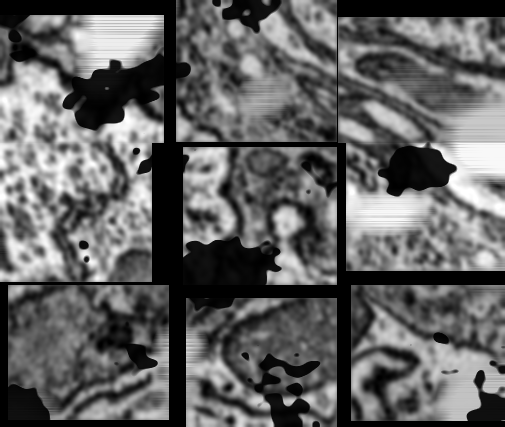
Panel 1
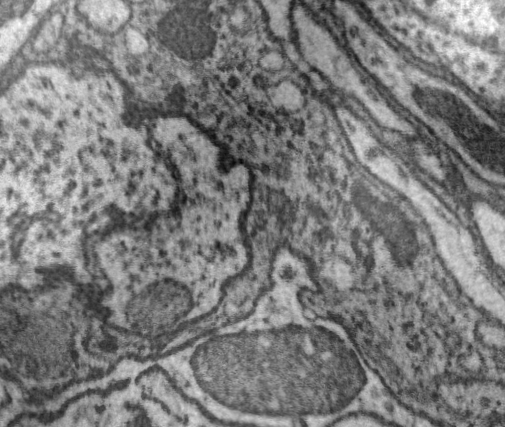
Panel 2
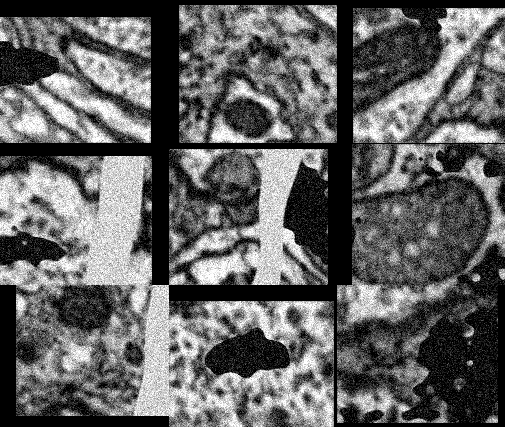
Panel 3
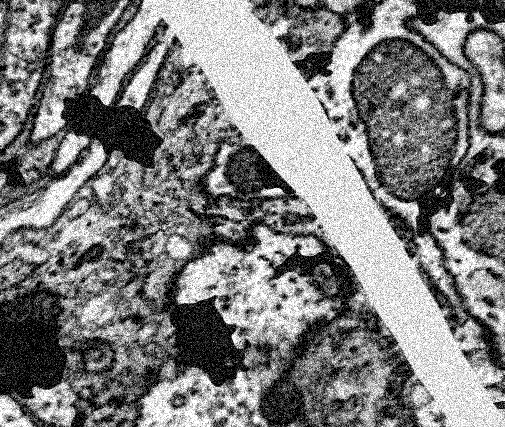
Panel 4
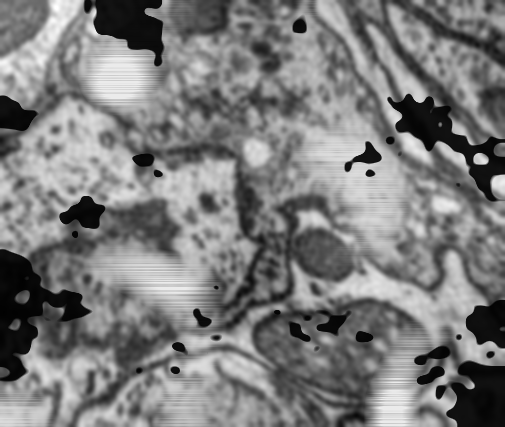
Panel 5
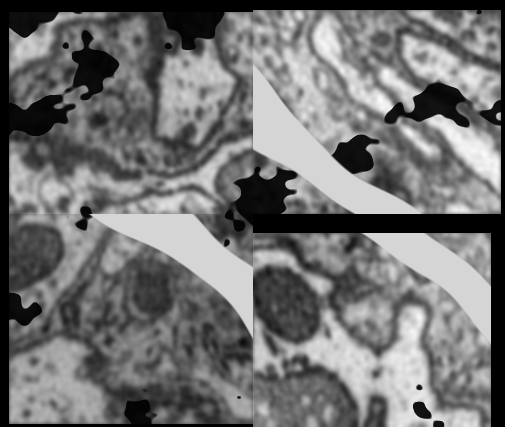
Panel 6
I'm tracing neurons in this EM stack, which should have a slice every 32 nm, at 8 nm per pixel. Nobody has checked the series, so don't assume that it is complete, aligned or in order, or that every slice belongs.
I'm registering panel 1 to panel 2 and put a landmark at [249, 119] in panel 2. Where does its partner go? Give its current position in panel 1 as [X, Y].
[218, 89]

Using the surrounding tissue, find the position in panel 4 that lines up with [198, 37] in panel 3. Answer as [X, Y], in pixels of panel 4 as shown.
[180, 220]

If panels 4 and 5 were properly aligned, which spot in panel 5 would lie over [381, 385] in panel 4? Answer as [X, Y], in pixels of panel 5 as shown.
[98, 326]

